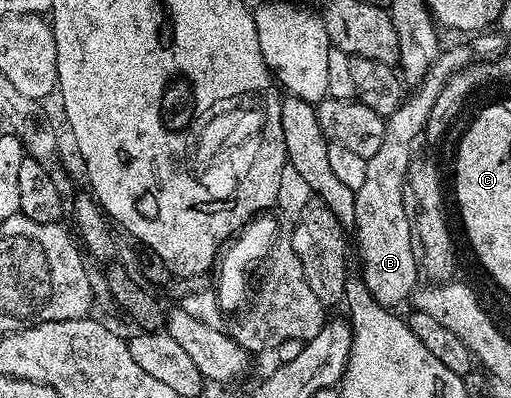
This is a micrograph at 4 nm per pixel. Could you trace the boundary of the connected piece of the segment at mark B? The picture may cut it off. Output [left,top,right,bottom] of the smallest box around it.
[353,45,474,309]

